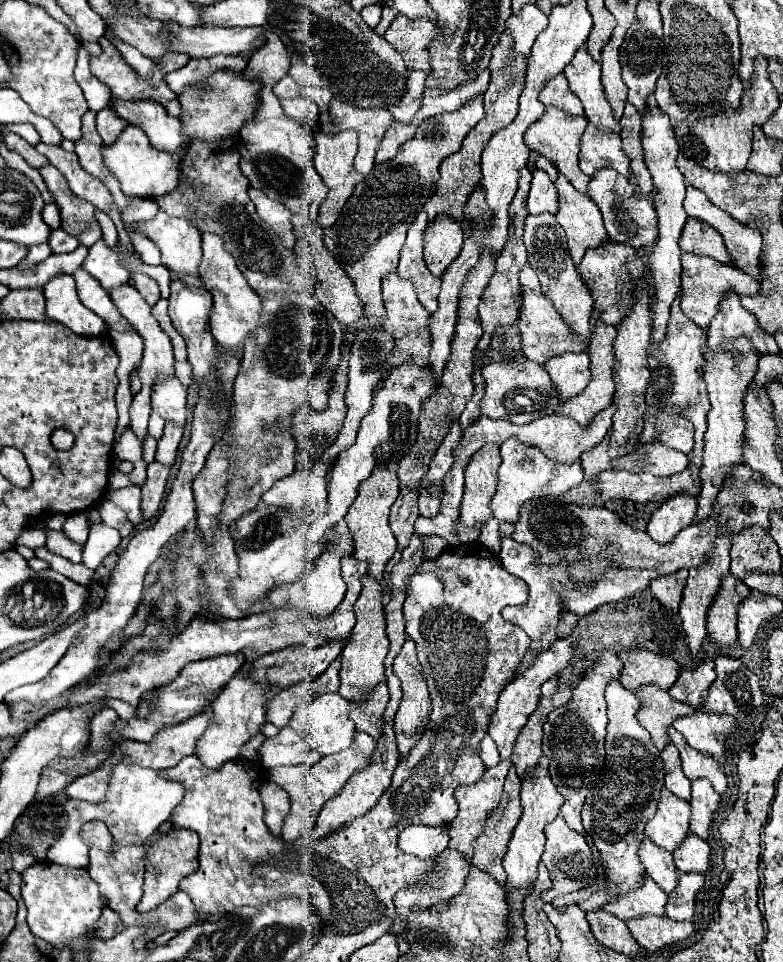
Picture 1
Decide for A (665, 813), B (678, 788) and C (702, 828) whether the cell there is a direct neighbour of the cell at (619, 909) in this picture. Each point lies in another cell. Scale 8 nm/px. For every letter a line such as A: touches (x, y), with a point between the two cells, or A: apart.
A: apart
B: apart
C: apart

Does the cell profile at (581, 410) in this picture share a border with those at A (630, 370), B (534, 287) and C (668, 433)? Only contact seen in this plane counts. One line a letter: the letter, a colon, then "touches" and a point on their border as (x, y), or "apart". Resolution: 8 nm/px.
A: touches (613, 367)
B: touches (588, 345)
C: apart

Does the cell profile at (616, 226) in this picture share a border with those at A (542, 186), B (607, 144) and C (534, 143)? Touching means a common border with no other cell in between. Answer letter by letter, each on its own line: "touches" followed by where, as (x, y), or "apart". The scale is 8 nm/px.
A: apart
B: touches (617, 172)
C: touches (587, 184)

